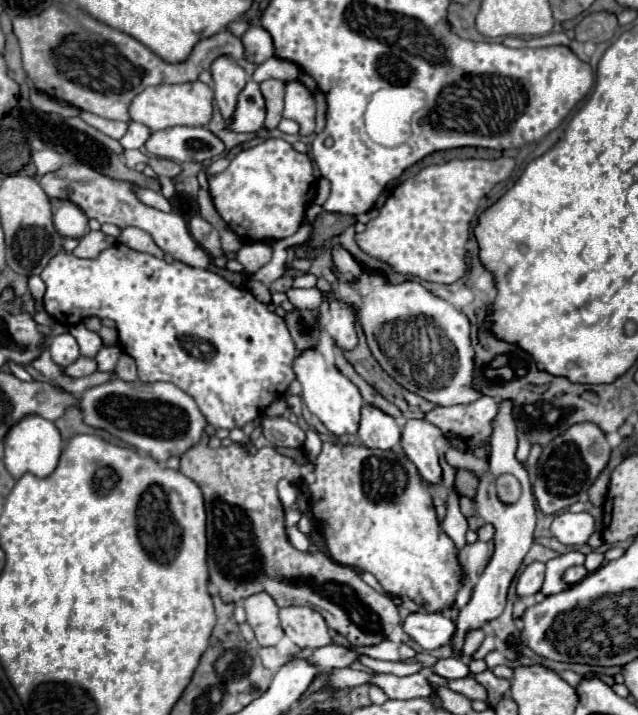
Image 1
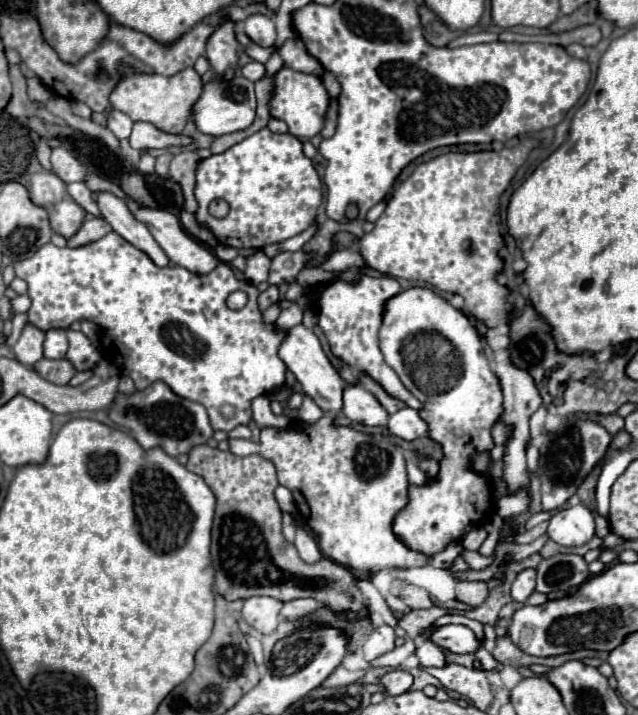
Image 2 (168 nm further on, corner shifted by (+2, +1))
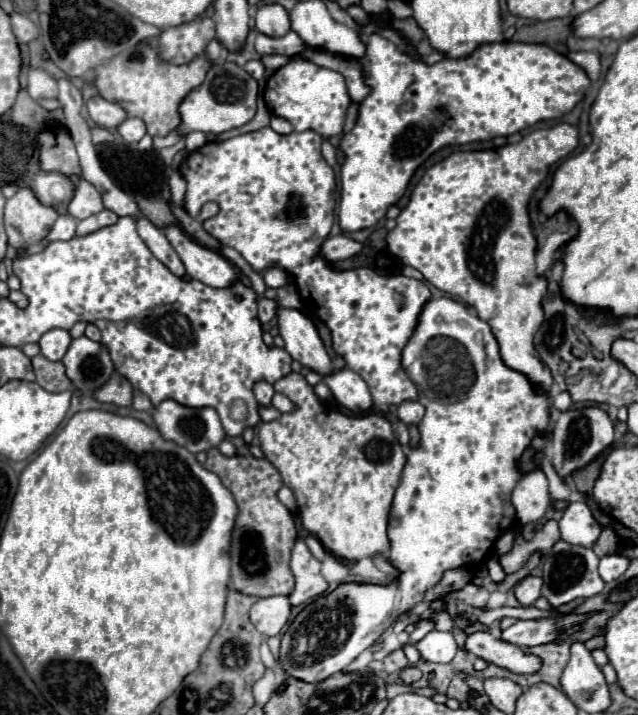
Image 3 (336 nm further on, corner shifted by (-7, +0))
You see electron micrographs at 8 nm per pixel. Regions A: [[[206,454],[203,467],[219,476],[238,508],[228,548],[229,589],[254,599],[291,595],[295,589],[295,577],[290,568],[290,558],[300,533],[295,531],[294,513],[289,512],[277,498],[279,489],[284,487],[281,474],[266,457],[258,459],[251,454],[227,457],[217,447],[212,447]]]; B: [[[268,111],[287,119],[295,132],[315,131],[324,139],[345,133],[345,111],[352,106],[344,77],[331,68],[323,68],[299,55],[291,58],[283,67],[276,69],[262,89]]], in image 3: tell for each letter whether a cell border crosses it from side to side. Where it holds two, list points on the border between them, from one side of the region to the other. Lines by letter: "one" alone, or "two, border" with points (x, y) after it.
A: one
B: one

